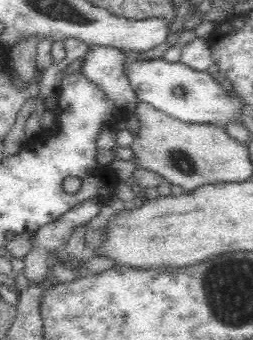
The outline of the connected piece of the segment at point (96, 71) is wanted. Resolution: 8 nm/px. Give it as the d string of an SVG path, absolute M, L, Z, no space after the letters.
M89 44L83 61L81 72L85 72L89 80L96 81L116 105L133 111L136 109L138 100L124 73L124 55L121 50Z

